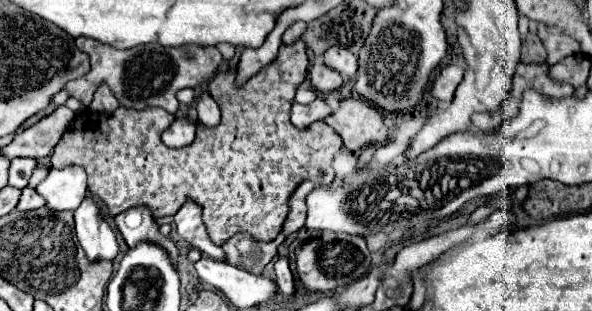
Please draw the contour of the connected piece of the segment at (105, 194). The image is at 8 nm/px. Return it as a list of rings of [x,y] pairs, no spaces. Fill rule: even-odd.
[[[295,40],[289,46],[281,44],[277,58],[243,86],[235,84],[235,70],[227,68],[217,72],[209,82],[209,92],[221,108],[221,122],[215,128],[207,128],[199,122],[193,144],[185,148],[167,148],[161,142],[161,132],[157,132],[157,114],[163,114],[161,108],[135,110],[119,106],[115,112],[81,112],[75,116],[67,132],[63,132],[51,156],[51,164],[53,168],[71,164],[83,166],[89,176],[89,190],[107,204],[111,216],[137,204],[151,208],[155,218],[173,216],[191,198],[203,208],[205,228],[215,244],[223,244],[237,232],[247,232],[259,242],[271,242],[283,228],[291,192],[307,178],[317,184],[331,184],[335,178],[331,160],[341,148],[341,136],[325,122],[315,122],[309,128],[299,130],[289,120],[295,92],[307,76],[307,64],[305,42]]]

